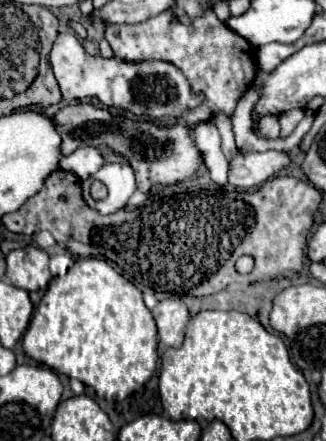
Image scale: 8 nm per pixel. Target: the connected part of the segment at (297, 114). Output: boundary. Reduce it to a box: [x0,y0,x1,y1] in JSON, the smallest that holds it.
[280,110,304,136]

